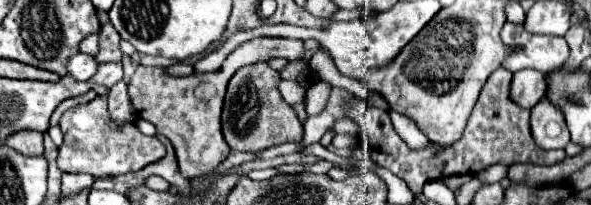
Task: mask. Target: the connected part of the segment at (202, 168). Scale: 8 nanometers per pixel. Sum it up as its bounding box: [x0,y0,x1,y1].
[129,38,303,180]

